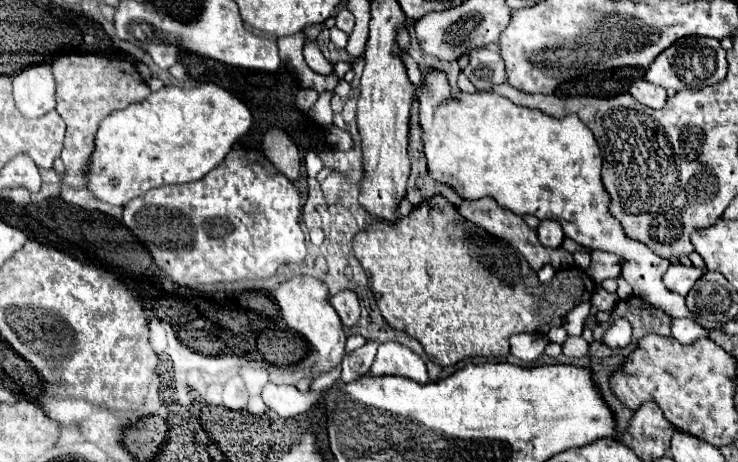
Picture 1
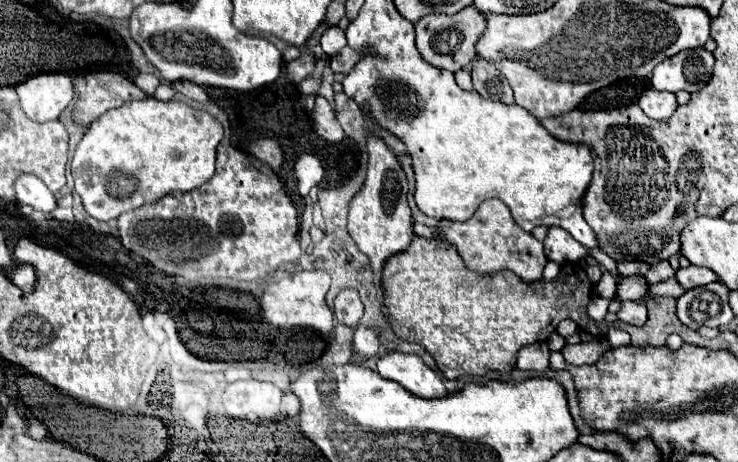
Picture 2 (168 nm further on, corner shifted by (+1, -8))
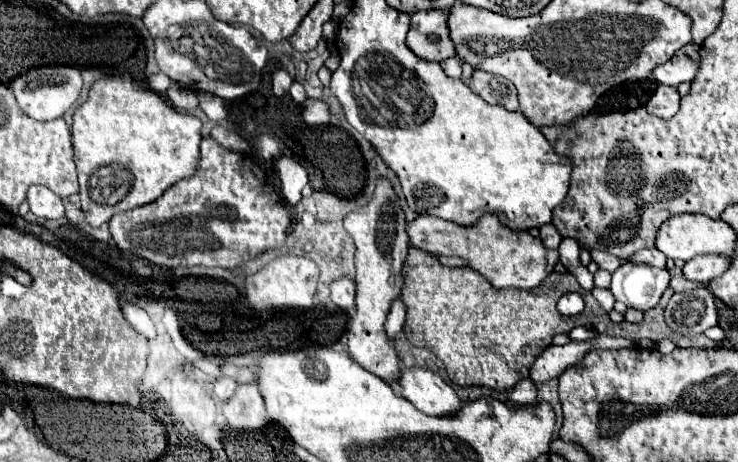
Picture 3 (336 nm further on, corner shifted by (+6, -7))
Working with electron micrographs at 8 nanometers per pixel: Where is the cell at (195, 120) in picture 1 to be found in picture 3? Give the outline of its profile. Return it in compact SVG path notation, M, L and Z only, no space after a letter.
M108 75L96 79L88 91L88 99L74 111L70 129L86 221L92 227L100 227L114 213L148 205L170 185L190 177L196 171L200 155L200 127L202 123L198 117L176 111L170 103L166 103L166 99L158 97L152 89L138 85L130 75Z

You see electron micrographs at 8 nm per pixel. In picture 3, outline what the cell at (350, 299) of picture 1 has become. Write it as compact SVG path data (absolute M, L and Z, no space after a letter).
M340 277L332 283L332 301L346 313L354 311L354 297L356 297L356 283L350 277Z

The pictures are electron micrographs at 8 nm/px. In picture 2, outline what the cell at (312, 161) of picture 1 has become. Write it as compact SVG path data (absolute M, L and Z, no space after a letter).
M301 154L295 162L295 174L297 174L297 188L301 196L307 196L313 186L317 186L323 178L323 166L321 160L313 154Z

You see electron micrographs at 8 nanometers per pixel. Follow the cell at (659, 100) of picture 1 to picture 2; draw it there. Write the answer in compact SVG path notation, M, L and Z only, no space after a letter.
M645 90L639 98L639 106L641 110L649 116L649 118L655 118L655 120L665 120L669 118L675 108L677 108L677 102L675 102L675 94L671 92L659 92L659 90Z

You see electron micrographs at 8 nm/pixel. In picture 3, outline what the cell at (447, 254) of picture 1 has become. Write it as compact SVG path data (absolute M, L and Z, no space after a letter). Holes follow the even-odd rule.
M410 247L408 251L408 259L404 263L402 269L404 275L404 287L402 287L402 301L408 307L408 319L404 323L404 333L408 337L408 341L412 345L418 347L426 347L430 349L438 359L444 361L448 377L456 383L456 385L482 385L494 391L506 391L512 389L520 379L528 377L530 367L534 365L534 359L552 345L552 337L558 333L568 333L570 329L578 327L578 325L594 325L600 333L608 333L608 335L616 335L616 337L626 337L632 341L640 341L640 339L652 339L652 341L660 341L660 339L670 339L676 341L682 347L682 337L672 333L666 323L664 323L664 315L662 309L666 307L668 299L672 297L672 289L668 287L660 299L660 303L644 313L644 319L638 325L632 323L620 323L614 325L608 319L608 313L598 311L598 303L592 299L592 295L588 295L588 291L584 291L578 281L574 279L574 275L562 275L562 279L558 281L558 275L552 273L544 279L544 283L540 287L534 287L530 291L524 289L496 289L492 287L478 271L470 269L470 267L444 267L438 263L438 259L426 251L418 251L414 247ZM576 291L582 293L586 299L592 299L590 303L586 303L584 313L576 315L576 317L564 317L558 313L556 303L562 295Z

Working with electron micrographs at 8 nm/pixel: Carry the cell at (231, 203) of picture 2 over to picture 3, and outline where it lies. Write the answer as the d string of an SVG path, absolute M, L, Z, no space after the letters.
M212 137L202 139L200 161L192 177L172 185L156 201L138 209L116 213L108 221L110 235L116 241L118 249L144 257L154 265L167 269L203 266L224 269L230 273L236 271L242 275L253 275L261 266L277 257L274 250L284 245L290 223L290 207L282 203L280 195L268 183L264 171L250 159L250 155L230 151L216 143Z

